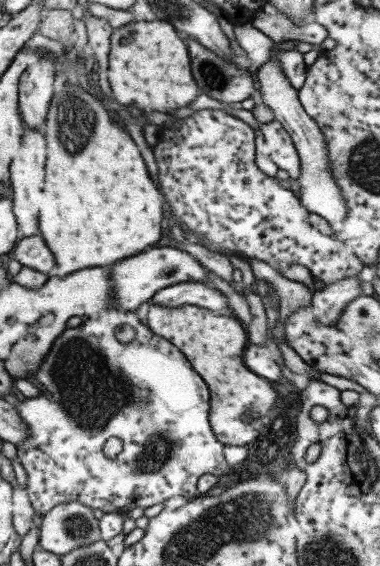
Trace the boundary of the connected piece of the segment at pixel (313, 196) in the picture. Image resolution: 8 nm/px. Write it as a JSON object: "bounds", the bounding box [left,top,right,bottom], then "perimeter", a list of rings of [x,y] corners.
{"bounds":[257,49,348,242],"perimeter":[[[270,49],[270,59],[268,59],[258,69],[259,80],[257,81],[260,82],[263,103],[265,103],[265,105],[273,111],[274,119],[279,121],[279,123],[283,126],[283,129],[285,129],[285,131],[291,136],[293,145],[298,153],[301,168],[301,177],[298,178],[298,187],[300,188],[299,191],[301,193],[301,205],[305,207],[306,211],[309,213],[320,215],[329,222],[329,225],[335,229],[334,235],[332,236],[334,239],[347,242],[348,234],[344,229],[345,221],[343,219],[347,217],[346,213],[348,207],[345,196],[343,195],[341,188],[337,185],[337,182],[335,182],[335,179],[333,179],[333,173],[331,173],[332,167],[330,166],[329,150],[325,141],[324,133],[317,125],[317,122],[304,110],[304,107],[301,105],[298,98],[298,90],[293,88],[289,80],[285,78],[285,74],[283,74],[283,70],[281,70],[279,62],[272,59],[271,51],[272,49]]]}

